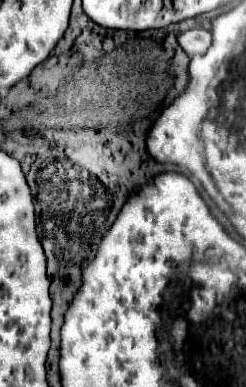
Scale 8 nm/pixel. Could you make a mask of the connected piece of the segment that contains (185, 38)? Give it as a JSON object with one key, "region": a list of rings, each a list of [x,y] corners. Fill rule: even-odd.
{"region":[[[194,28],[194,30],[188,30],[184,34],[178,36],[178,44],[182,46],[182,50],[188,54],[188,56],[194,56],[194,54],[204,54],[204,50],[208,50],[208,46],[212,44],[212,34],[208,30],[202,30],[202,28]]]}

